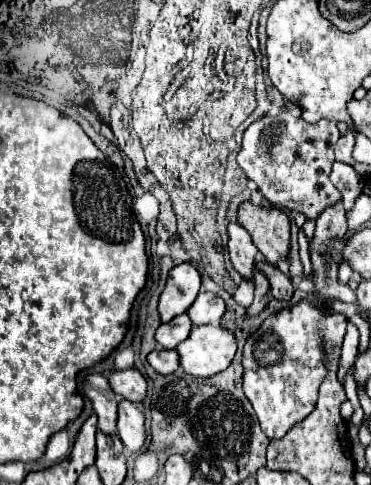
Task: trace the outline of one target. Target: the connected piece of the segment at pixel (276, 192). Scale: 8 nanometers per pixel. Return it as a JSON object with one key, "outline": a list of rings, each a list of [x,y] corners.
{"outline":[[[281,109],[275,115],[265,115],[253,121],[245,129],[237,163],[247,177],[255,181],[257,189],[271,205],[301,211],[303,215],[317,219],[325,207],[341,199],[341,193],[329,181],[331,165],[335,161],[333,147],[337,139],[339,129],[333,121],[321,119],[311,125],[301,117],[295,117],[289,109]]]}

